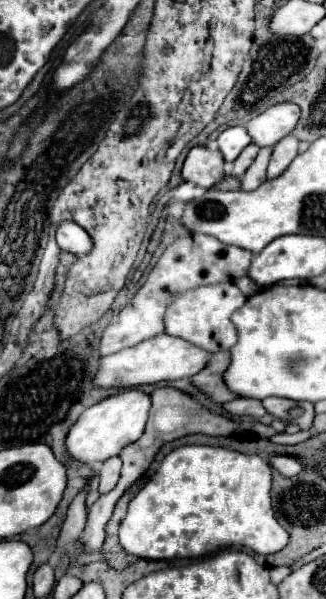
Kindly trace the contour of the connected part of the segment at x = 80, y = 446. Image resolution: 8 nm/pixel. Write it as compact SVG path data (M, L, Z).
M135 388L121 390L119 394L93 404L79 416L79 420L73 424L73 428L67 434L65 446L67 446L69 456L73 456L73 460L87 464L91 468L103 464L107 458L119 456L119 452L127 444L139 440L139 436L143 434L149 406L151 406L151 396Z

